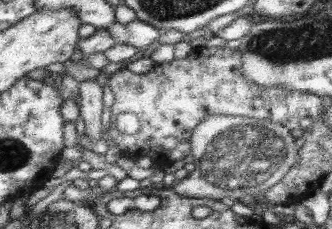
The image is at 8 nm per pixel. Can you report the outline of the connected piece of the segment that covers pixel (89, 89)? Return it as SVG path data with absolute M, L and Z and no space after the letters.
M87 79L79 82L80 112L85 123L85 138L89 141L102 139L104 129L102 114L107 111L103 105L103 90L96 79Z

